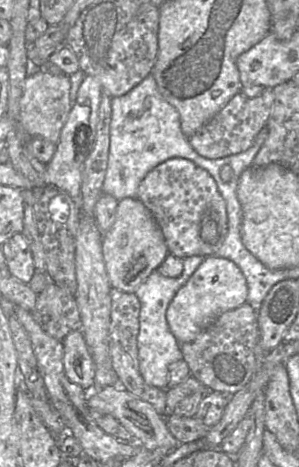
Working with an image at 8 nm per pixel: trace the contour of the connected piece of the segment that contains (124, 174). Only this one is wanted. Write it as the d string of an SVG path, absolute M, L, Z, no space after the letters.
M150 73L141 83L127 94L111 98L110 149L103 192L122 200L136 197L138 187L145 176L157 165L171 158L189 159L220 180L218 169L229 165L235 177L253 164L253 160L268 136L267 126L257 134L252 146L244 152L219 159L208 159L199 155L189 144L189 139L181 130L178 111L160 94L157 83Z

